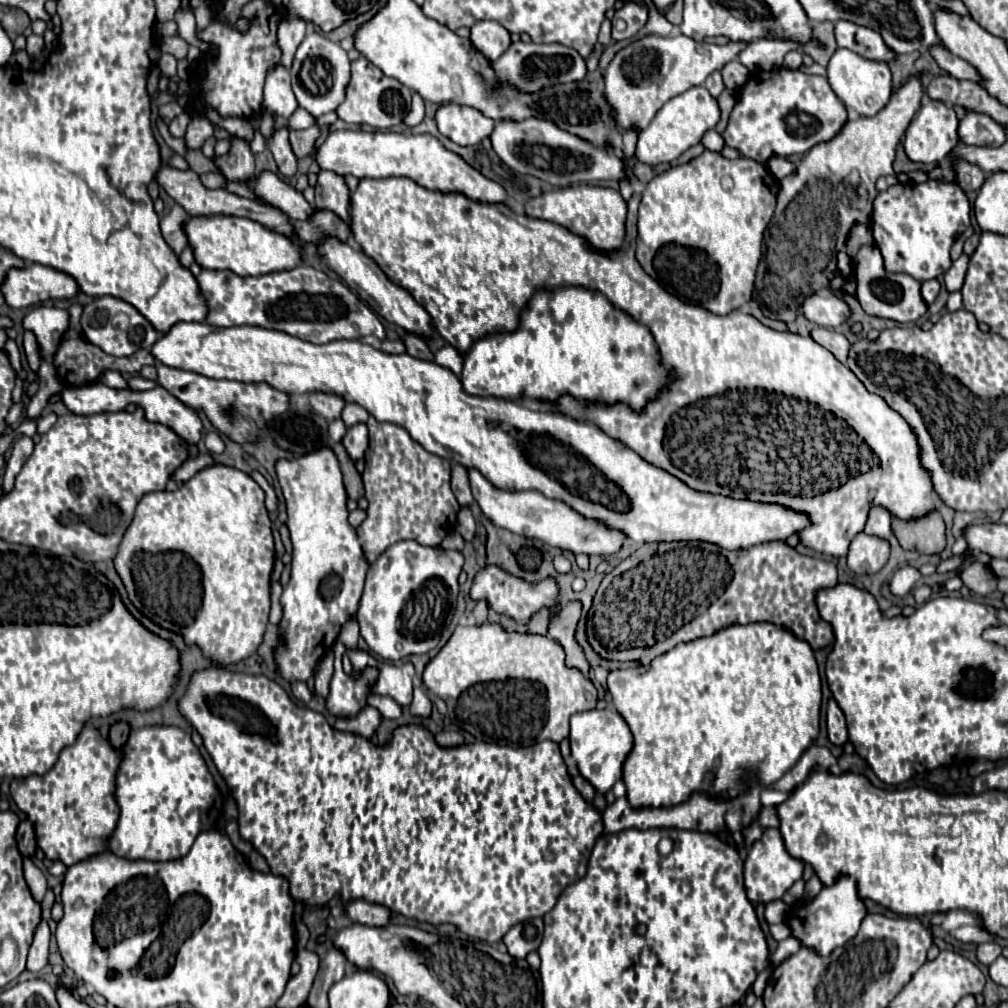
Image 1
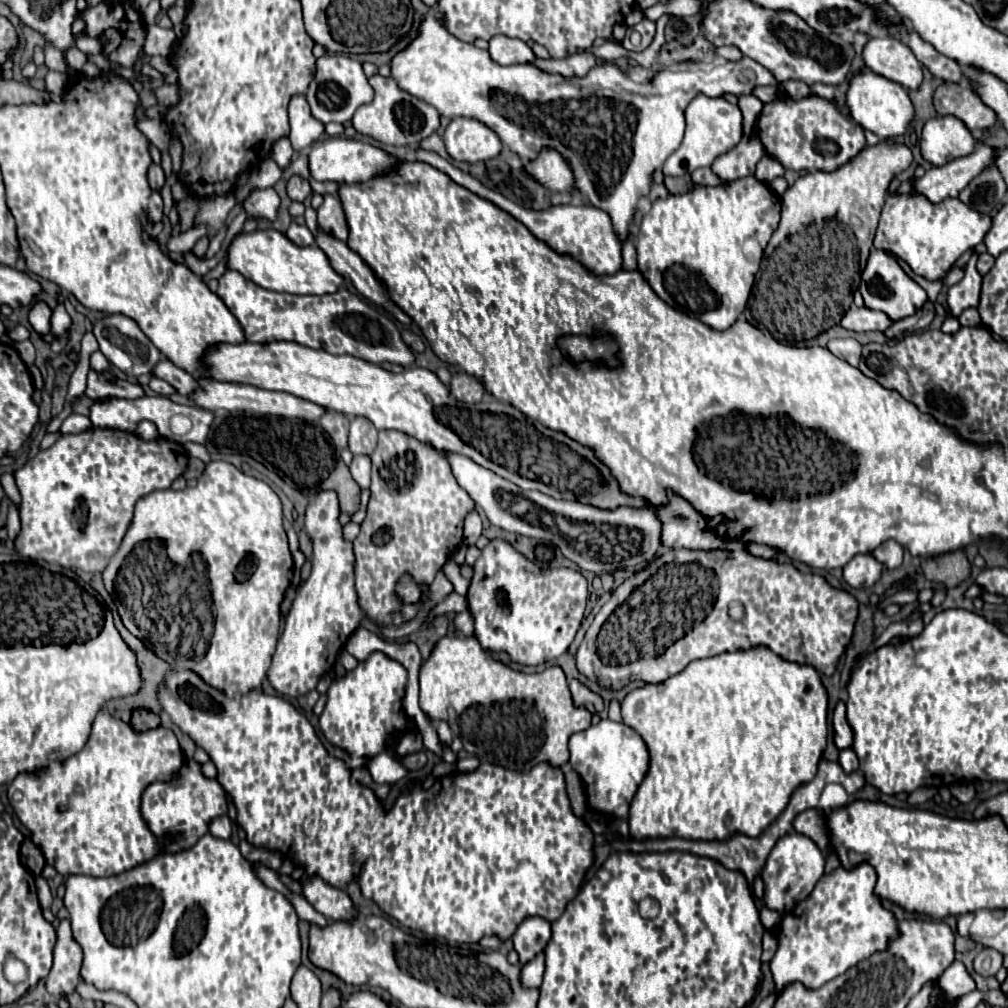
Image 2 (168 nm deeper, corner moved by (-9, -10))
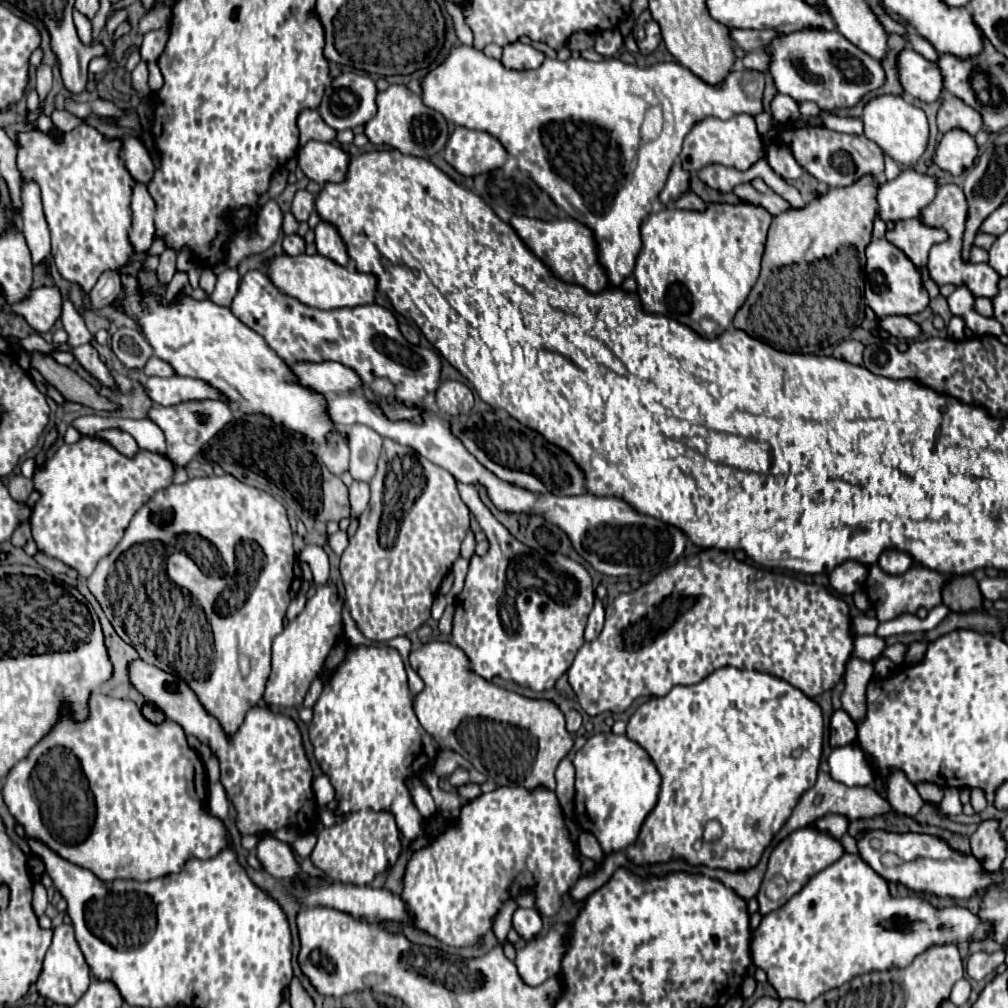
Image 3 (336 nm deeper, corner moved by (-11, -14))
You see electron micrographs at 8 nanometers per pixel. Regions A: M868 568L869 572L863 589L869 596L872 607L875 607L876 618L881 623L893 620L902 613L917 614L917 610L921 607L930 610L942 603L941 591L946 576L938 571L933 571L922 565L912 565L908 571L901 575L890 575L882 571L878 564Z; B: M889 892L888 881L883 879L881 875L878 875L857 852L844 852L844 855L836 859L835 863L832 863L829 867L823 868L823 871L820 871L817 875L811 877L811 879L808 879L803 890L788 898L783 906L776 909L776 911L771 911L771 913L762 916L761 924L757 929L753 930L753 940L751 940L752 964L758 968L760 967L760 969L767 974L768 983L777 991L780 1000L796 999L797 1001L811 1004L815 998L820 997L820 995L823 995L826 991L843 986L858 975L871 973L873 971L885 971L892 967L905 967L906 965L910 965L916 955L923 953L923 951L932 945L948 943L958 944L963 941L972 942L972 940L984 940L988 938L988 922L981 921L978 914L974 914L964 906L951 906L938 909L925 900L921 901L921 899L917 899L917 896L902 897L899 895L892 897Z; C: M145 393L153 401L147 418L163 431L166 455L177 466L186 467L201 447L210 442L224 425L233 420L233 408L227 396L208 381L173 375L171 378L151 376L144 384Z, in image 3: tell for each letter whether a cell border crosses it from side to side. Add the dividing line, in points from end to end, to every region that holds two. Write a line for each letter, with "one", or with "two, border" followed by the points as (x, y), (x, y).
A: one
B: one
C: two, border (154, 404), (171, 405), (191, 400), (213, 399), (220, 400), (229, 405)

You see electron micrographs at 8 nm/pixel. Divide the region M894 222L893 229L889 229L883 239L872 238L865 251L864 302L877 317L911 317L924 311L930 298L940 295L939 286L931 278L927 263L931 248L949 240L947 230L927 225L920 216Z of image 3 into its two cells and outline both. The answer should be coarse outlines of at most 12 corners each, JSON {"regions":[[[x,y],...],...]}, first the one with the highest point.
{"regions":[[[920,216],[894,222],[884,239],[913,262],[930,298],[940,295],[927,263],[949,240]],[[872,238],[864,302],[877,317],[929,306],[919,271],[901,250]]]}

